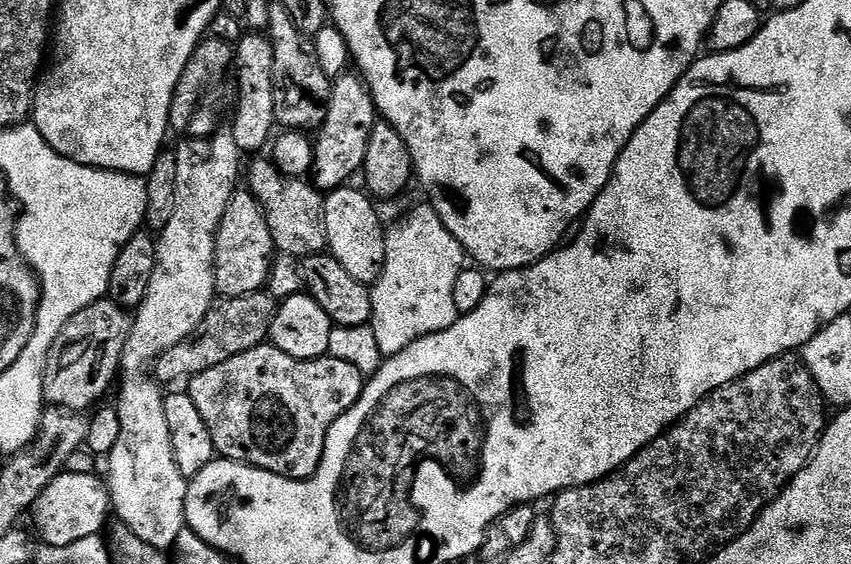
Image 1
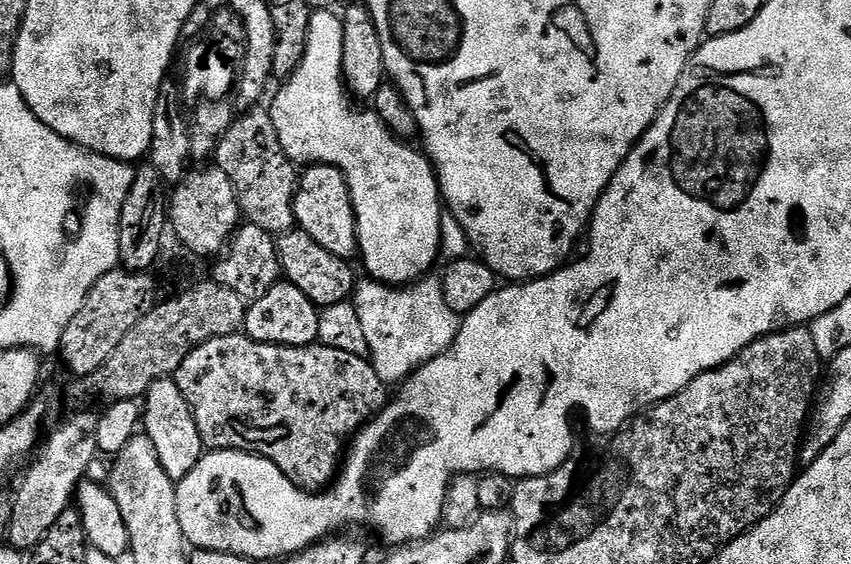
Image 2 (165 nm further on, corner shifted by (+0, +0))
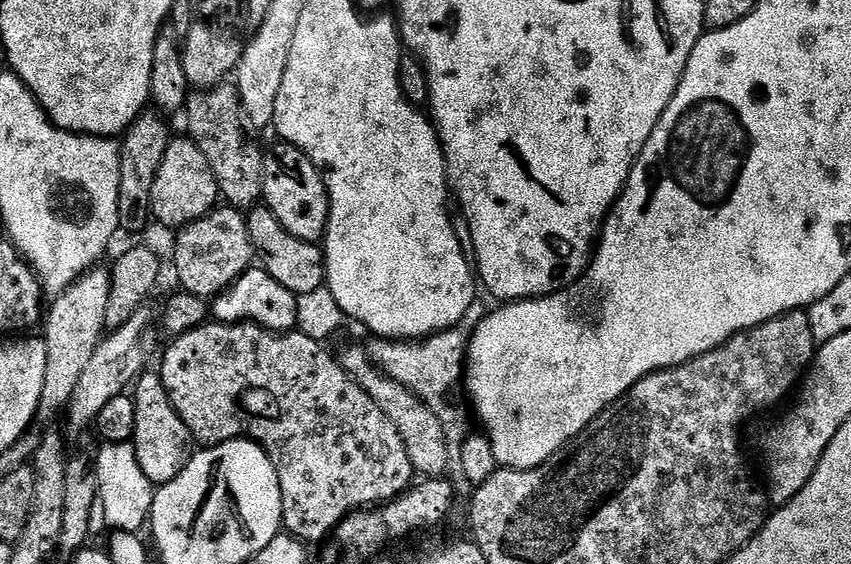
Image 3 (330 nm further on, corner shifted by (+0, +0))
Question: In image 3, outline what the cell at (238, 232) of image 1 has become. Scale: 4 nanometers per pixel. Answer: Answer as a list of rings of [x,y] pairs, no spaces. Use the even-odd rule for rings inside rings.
[[[174,138],[170,142],[166,158],[162,158],[162,166],[158,166],[154,190],[150,194],[151,219],[155,223],[157,220],[164,228],[172,228],[171,230],[179,230],[187,224],[193,224],[217,207],[221,199],[220,187],[214,178],[214,170],[210,170],[210,162],[206,162],[206,154],[198,150],[192,139],[183,139]]]

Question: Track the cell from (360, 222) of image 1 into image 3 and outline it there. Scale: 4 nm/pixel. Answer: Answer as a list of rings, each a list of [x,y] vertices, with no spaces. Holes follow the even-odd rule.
[[[276,142],[272,149],[264,152],[262,186],[264,187],[263,203],[272,211],[274,218],[282,222],[286,231],[294,234],[294,238],[302,238],[311,244],[323,241],[324,232],[328,229],[328,187],[324,184],[322,173],[312,165],[306,153],[292,144]]]

